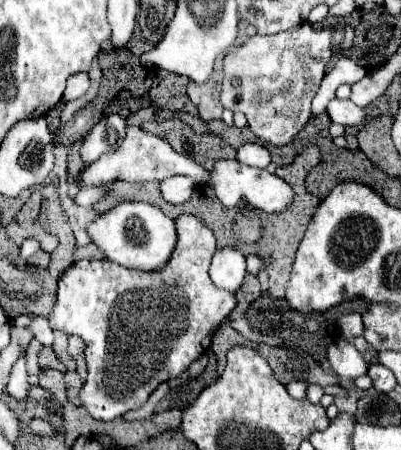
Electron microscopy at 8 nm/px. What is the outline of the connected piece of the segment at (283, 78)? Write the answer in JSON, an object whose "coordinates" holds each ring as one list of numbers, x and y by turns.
{"coordinates":[[302,23,276,35,254,35,224,57,224,81,222,81,222,105,230,111,242,111,248,119,248,127,254,135,270,145,286,145,310,119,310,103,326,73,326,63,332,59,332,31,314,29,310,23]]}

